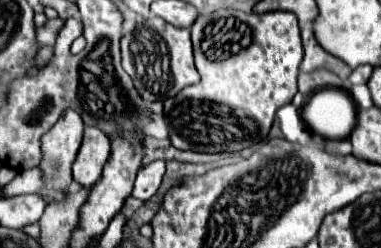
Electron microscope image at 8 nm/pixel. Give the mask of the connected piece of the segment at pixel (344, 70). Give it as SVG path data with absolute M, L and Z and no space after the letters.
M304 25L302 27L302 45L304 45L304 59L300 63L300 71L308 73L308 71L314 71L314 69L326 67L332 73L336 73L340 79L348 79L348 75L350 75L352 69L342 59L326 53L318 45L318 41L314 39L314 33L312 33L312 27L310 25Z

